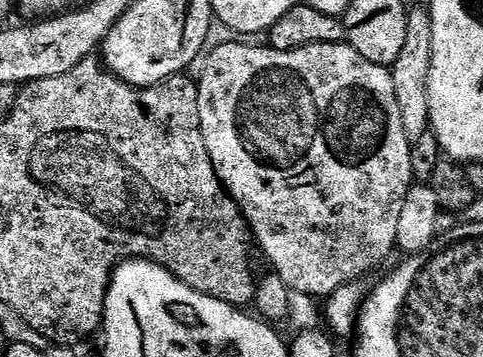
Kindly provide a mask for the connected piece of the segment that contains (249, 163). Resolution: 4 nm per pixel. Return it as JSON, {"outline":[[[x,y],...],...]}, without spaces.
{"outline":[[[232,40],[236,42],[228,42],[225,46],[220,46],[208,59],[204,62],[204,71],[198,77],[198,120],[202,128],[202,140],[206,140],[206,152],[210,152],[210,160],[216,169],[216,175],[223,182],[225,190],[232,199],[240,205],[244,212],[244,218],[248,221],[248,229],[251,230],[255,245],[262,253],[268,257],[271,269],[278,277],[287,284],[289,290],[294,292],[304,292],[312,299],[324,300],[336,289],[342,288],[347,282],[354,282],[363,279],[366,274],[370,273],[375,266],[380,266],[388,257],[391,256],[392,250],[397,249],[398,242],[398,222],[402,215],[403,201],[406,200],[408,190],[414,185],[414,175],[412,172],[412,142],[406,136],[406,128],[402,128],[402,112],[398,108],[398,96],[394,96],[394,80],[392,79],[391,69],[387,66],[379,66],[370,60],[366,60],[366,56],[358,53],[354,47],[349,46],[347,41],[335,42],[334,44],[310,44],[306,48],[294,48],[293,50],[274,50],[267,44],[261,46],[243,46],[243,41]]]}

